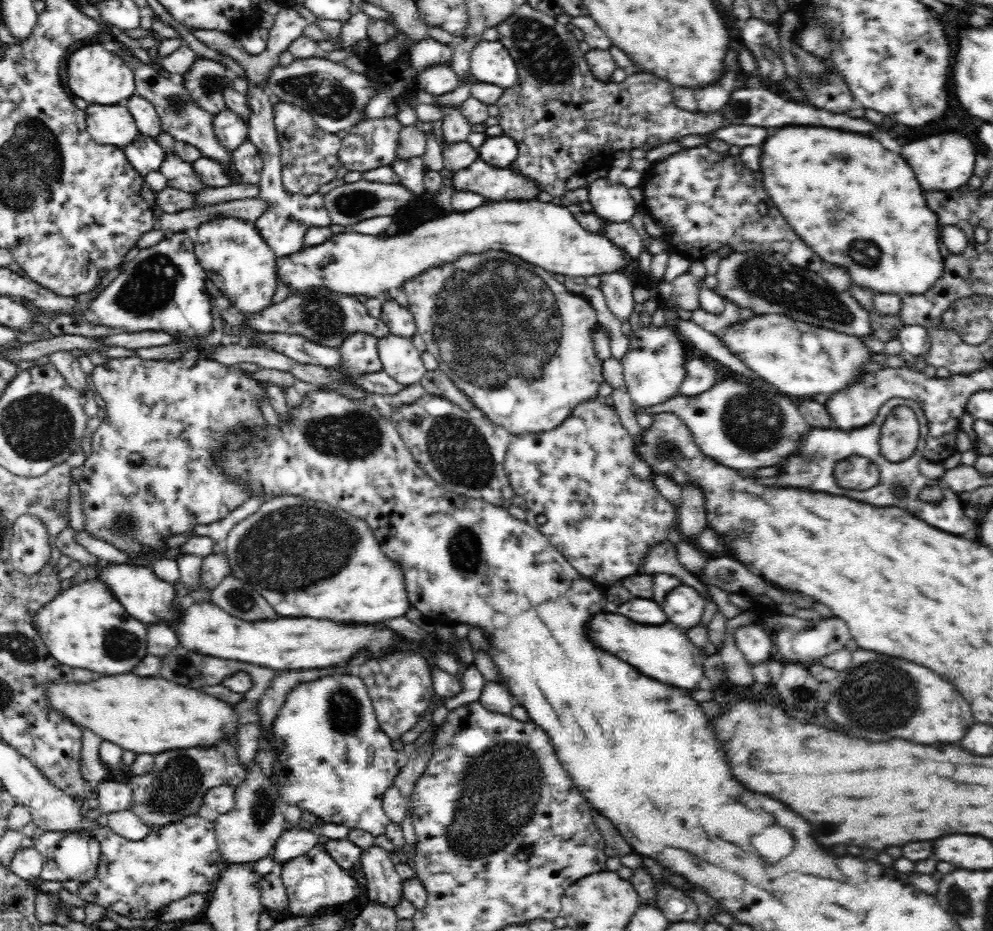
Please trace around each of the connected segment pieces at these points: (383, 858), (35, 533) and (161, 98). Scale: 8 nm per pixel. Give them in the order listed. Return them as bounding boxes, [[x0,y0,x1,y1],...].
[[360,846,404,906],[12,516,56,574],[128,60,244,186]]

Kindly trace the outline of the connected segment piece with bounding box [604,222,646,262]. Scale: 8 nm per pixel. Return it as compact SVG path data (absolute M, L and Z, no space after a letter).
M606 222L604 236L608 240L612 240L620 250L624 250L626 252L626 258L630 258L634 262L636 260L640 262L642 252L646 252L642 234L636 228L632 228L630 222L624 222L624 224L616 224L616 222L610 224L610 222Z

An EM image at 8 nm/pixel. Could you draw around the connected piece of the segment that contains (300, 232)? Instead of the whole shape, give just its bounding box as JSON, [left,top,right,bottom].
[190,6,332,258]

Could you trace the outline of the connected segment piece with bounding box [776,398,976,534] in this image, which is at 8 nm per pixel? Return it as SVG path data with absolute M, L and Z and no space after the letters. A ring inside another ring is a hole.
M892 398L884 406L880 406L880 412L874 418L874 422L866 424L864 428L852 428L852 430L814 428L814 430L810 430L808 436L804 436L806 440L802 444L802 450L782 464L784 472L776 480L776 484L778 486L798 486L798 488L808 488L808 490L822 490L822 492L830 492L830 494L838 494L838 496L856 498L856 500L862 500L862 502L868 502L868 504L874 504L874 506L906 508L912 514L916 514L918 518L922 518L924 522L928 522L930 526L936 526L936 528L940 528L944 532L952 532L952 534L964 534L968 530L974 530L976 528L974 522L968 520L968 516L964 514L964 508L960 504L962 502L958 498L960 494L954 492L952 488L948 488L940 478L930 480L924 474L920 474L920 470L918 470L918 464L926 458L924 450L926 450L928 434L930 434L928 422L926 422L918 402L914 404L914 400ZM900 406L914 408L920 430L918 430L918 448L916 448L914 456L896 464L896 462L888 462L880 456L880 430L882 430L882 424L884 424L886 416L892 412L892 408L900 408ZM930 484L938 484L944 490L944 500L942 502L922 504L918 500L920 490L924 486L930 486ZM846 488L854 488L856 494L854 494L854 490L846 490Z

